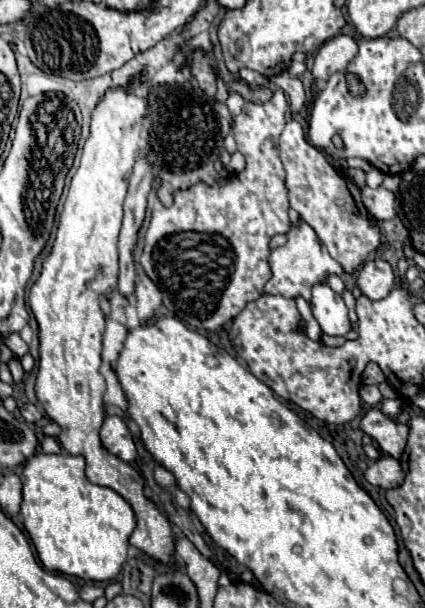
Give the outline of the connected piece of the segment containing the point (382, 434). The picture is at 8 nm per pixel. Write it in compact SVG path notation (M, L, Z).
M371 408L363 416L359 428L363 434L369 434L383 452L387 452L393 458L399 458L407 444L409 428L405 424L397 424L389 420L379 408Z

